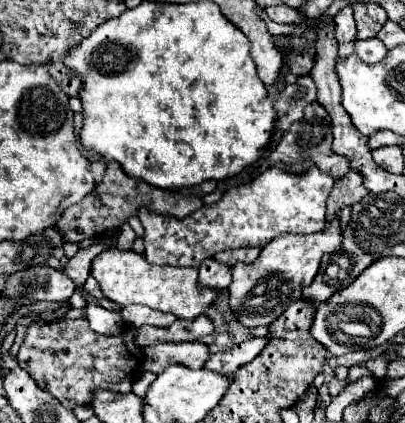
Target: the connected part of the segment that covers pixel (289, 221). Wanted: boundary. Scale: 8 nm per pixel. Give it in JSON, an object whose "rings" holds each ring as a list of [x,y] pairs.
{"rings":[[[270,167],[252,183],[226,191],[218,203],[202,207],[180,221],[144,213],[144,217],[140,217],[146,229],[144,257],[152,265],[198,267],[204,259],[226,249],[262,249],[268,245],[268,241],[284,233],[318,233],[326,225],[326,199],[332,191],[332,185],[334,179],[320,169],[310,169],[302,175],[294,175],[278,167]]]}

